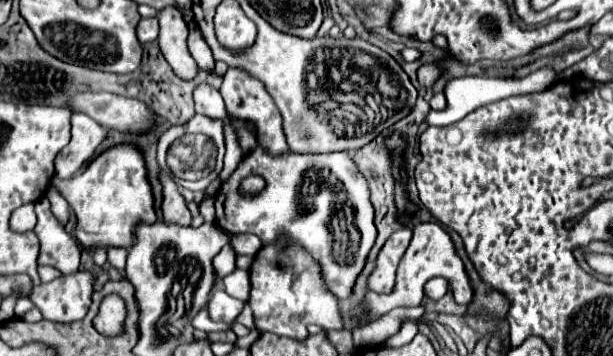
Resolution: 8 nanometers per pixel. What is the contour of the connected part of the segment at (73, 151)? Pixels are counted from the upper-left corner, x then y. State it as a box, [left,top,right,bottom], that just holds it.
[54,113,106,179]

